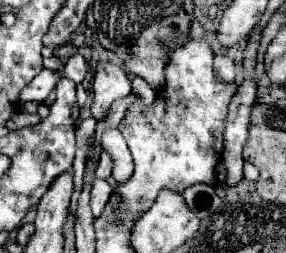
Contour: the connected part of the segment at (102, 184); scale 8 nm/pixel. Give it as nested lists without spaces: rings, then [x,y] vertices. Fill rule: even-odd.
[[[96,179],[94,185],[92,185],[92,191],[90,191],[90,205],[92,205],[92,213],[94,217],[100,217],[110,195],[112,195],[112,185],[108,181],[102,181],[102,179]]]

